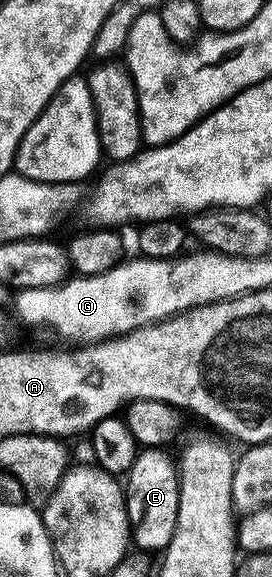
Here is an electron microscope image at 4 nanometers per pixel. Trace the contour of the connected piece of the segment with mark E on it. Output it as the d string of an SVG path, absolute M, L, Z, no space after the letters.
M161 448L138 451L137 461L127 473L129 485L124 485L125 509L129 515L131 540L145 552L160 553L171 542L179 514L179 468Z

